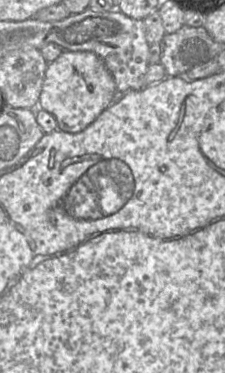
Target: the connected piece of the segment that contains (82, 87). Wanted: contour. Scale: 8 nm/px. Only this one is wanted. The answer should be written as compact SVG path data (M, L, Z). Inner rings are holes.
M63 50L58 58L47 65L38 102L40 108L51 113L56 118L58 130L78 133L87 128L111 105L116 91L117 88L113 76L98 55L90 51Z

